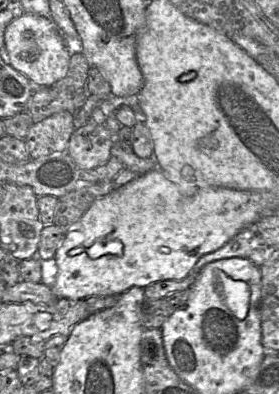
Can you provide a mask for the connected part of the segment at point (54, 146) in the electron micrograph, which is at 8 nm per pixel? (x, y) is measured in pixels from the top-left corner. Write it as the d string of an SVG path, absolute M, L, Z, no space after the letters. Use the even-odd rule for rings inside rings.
M67 111L34 122L24 139L30 158L66 151L74 129L74 115Z

